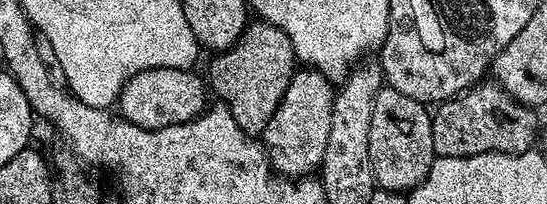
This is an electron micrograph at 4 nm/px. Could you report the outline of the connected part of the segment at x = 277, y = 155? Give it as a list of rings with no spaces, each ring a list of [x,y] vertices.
[[[302,66],[295,71],[294,77],[288,82],[288,90],[284,90],[284,98],[280,98],[280,106],[276,106],[276,114],[268,118],[268,126],[260,133],[270,167],[277,175],[283,178],[306,178],[321,169],[324,150],[328,150],[328,130],[332,130],[335,91],[335,85],[314,68]]]

